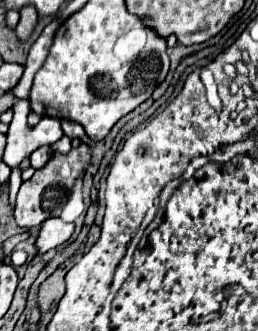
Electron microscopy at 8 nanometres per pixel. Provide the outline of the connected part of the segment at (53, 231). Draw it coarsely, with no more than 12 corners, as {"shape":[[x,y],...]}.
{"shape":[[46,219],[34,243],[38,255],[66,243],[74,223]]}

